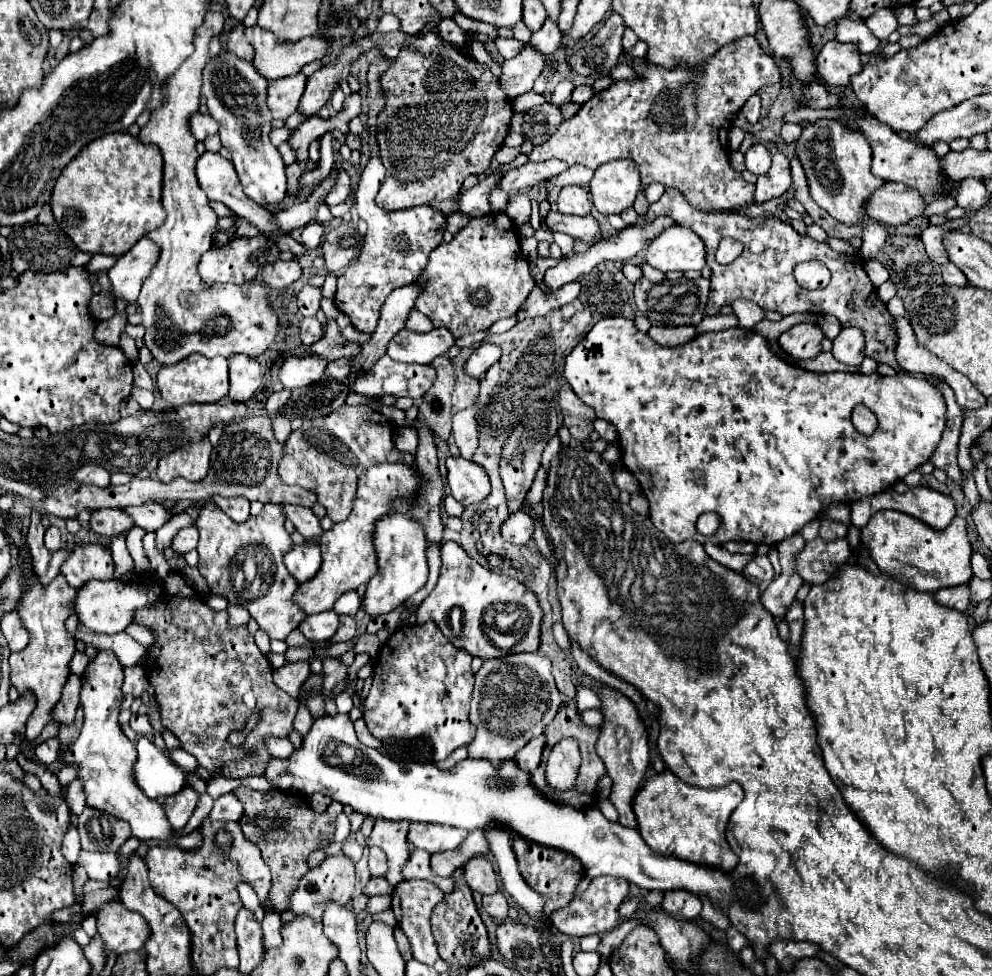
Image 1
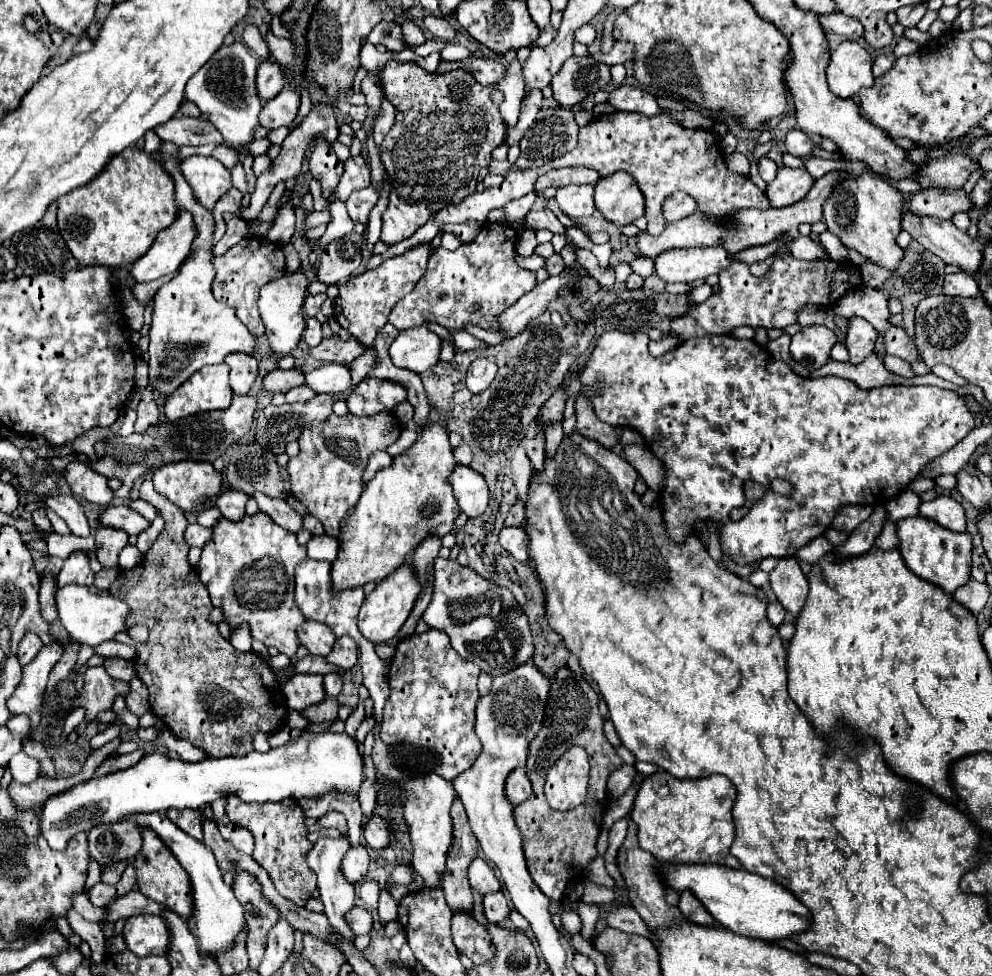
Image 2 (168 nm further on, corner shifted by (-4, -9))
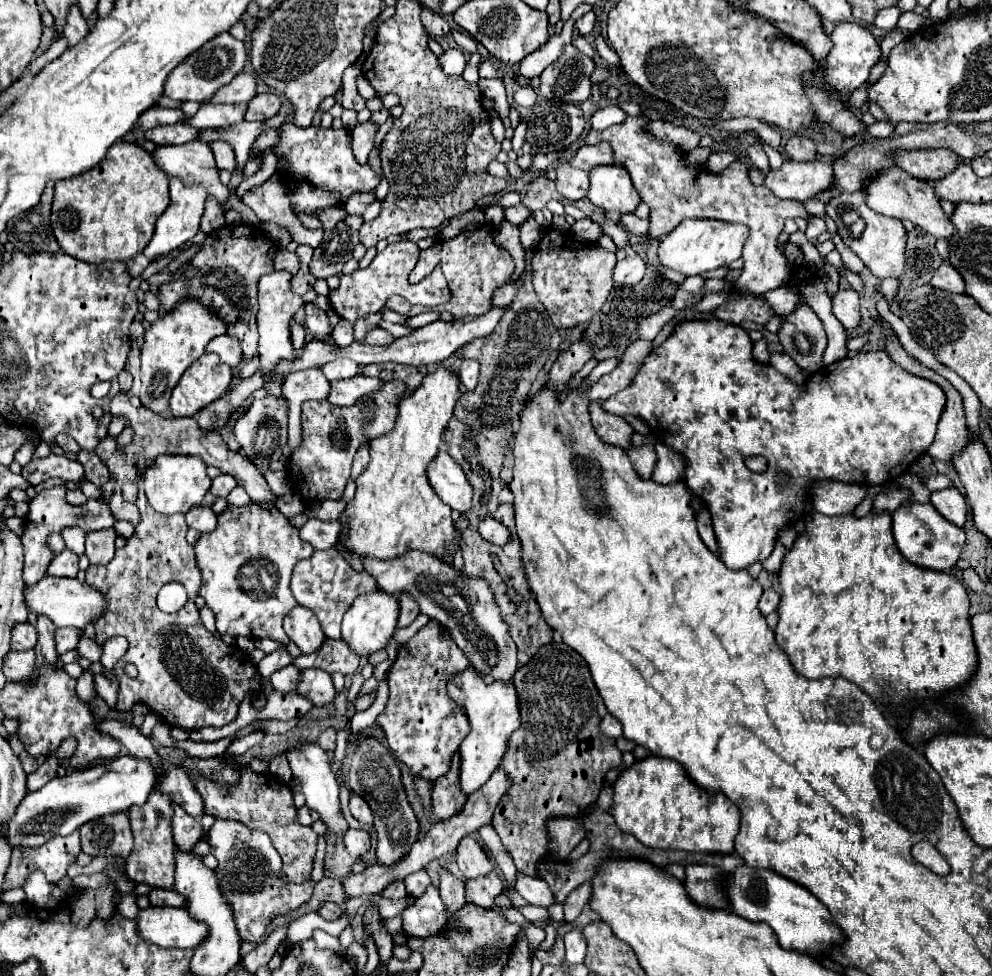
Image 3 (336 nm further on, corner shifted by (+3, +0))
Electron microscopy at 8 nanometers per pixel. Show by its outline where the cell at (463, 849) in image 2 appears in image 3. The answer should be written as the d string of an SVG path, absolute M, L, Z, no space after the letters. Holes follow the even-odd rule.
M460 754L452 756L450 770L434 780L432 788L432 812L436 820L446 820L452 812L458 812L464 806L466 792L460 786Z

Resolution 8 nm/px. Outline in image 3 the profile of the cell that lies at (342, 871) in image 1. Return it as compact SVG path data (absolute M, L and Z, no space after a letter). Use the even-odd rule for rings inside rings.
M350 828L344 834L344 844L346 844L346 850L352 854L352 858L362 858L370 850L370 834L362 828L358 830Z

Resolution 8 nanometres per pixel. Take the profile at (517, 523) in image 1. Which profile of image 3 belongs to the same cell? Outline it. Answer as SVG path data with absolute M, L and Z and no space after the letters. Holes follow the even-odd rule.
M484 518L480 524L478 524L478 532L480 536L490 542L490 544L498 544L498 546L504 546L508 540L510 540L510 532L508 528L504 528L498 520L494 518Z

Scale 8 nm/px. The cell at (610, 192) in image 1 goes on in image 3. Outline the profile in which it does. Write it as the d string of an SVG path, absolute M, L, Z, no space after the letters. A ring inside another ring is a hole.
M598 166L590 172L588 200L612 214L634 212L640 204L640 194L636 192L628 172L618 166Z

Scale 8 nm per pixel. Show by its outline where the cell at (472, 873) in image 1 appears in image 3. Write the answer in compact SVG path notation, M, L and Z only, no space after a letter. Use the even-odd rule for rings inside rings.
M466 836L458 842L458 848L456 848L456 862L458 862L458 868L460 872L466 876L466 878L476 878L476 876L484 876L488 874L494 866L490 864L484 848L472 838L472 836Z

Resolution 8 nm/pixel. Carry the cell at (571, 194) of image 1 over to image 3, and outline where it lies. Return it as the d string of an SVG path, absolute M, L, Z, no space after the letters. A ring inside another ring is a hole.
M560 162L556 168L556 188L568 200L580 200L588 192L588 172L582 172L568 162Z

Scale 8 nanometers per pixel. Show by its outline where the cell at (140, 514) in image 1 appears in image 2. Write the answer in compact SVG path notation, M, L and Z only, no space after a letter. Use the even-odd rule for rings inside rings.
M127 505L121 507L109 507L103 515L101 515L101 525L103 527L115 527L115 529L123 529L129 535L139 535L143 529L147 529L151 523L139 515L137 511L133 511Z

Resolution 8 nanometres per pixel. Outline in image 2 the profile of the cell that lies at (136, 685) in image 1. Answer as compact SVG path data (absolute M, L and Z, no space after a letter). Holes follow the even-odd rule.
M89 667L85 671L85 687L83 693L75 699L75 707L83 705L87 709L87 721L93 721L99 711L107 711L113 705L113 697L127 697L129 683L115 681L107 675L103 667Z

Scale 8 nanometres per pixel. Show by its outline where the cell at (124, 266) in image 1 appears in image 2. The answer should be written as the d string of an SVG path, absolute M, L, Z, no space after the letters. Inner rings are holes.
M179 213L179 217L157 235L151 249L131 265L131 279L135 283L147 283L177 271L191 249L193 237L195 225L191 215Z

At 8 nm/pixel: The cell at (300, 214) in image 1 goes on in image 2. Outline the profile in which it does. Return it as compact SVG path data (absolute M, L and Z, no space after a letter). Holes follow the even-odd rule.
M349 157L345 161L345 171L341 175L339 185L335 187L335 191L331 191L327 203L335 203L335 201L347 201L347 197L351 195L351 191L355 189L363 189L369 187L369 169L365 167L363 157Z

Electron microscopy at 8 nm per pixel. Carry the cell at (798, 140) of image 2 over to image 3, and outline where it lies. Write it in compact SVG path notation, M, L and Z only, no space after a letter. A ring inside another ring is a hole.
M794 134L786 142L786 154L790 160L796 160L796 162L812 162L816 160L816 144L812 142L812 138L804 134Z

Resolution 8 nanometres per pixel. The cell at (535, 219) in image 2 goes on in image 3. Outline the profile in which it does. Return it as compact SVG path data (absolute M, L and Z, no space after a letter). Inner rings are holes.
M518 204L518 206L512 206L512 208L504 208L504 218L510 222L510 224L522 224L526 222L528 218L532 216L532 212L528 212L524 208L524 204Z

